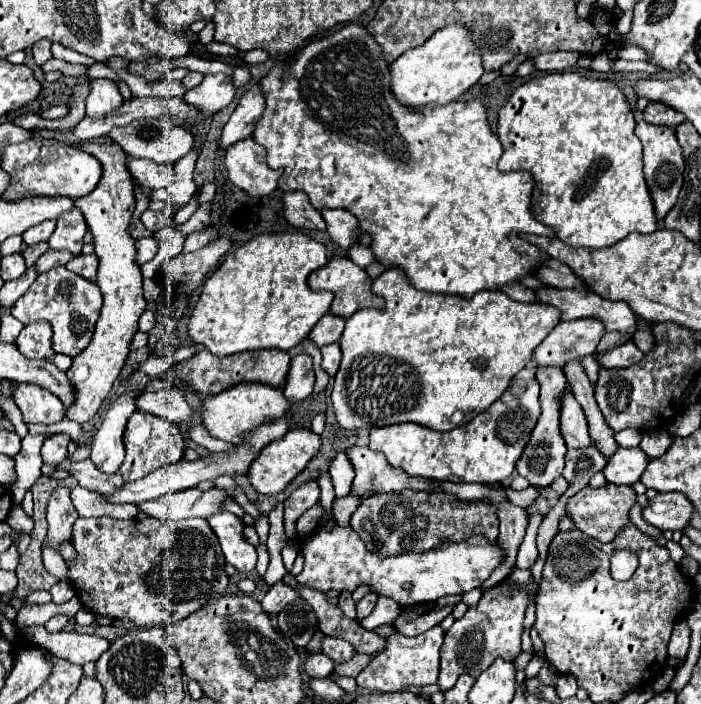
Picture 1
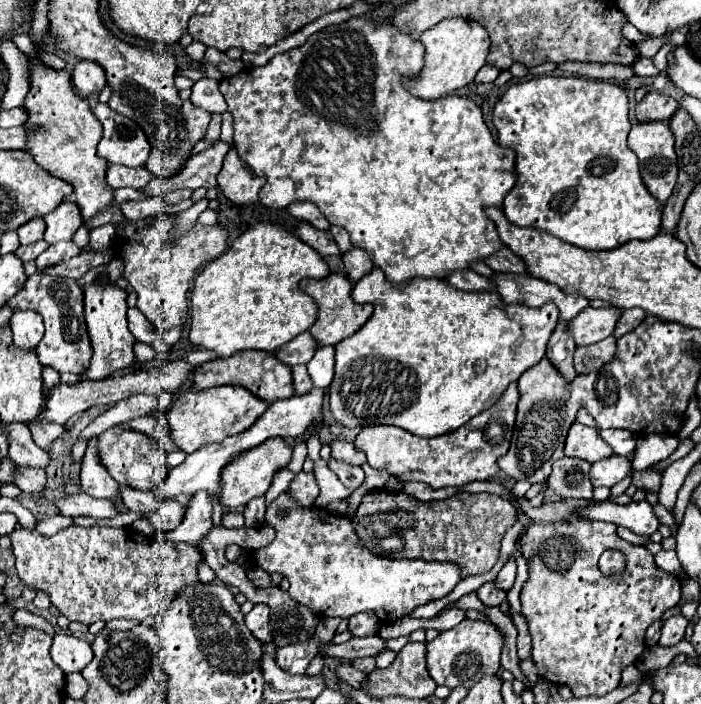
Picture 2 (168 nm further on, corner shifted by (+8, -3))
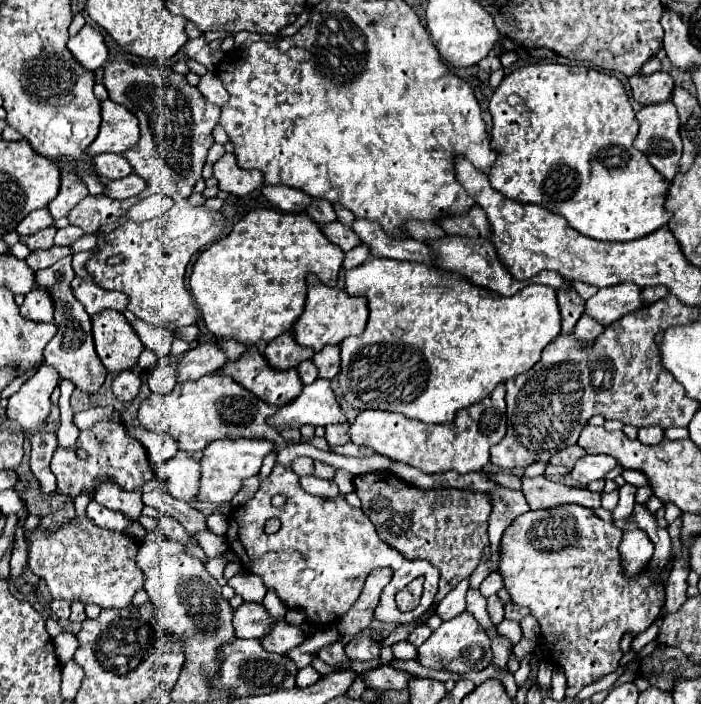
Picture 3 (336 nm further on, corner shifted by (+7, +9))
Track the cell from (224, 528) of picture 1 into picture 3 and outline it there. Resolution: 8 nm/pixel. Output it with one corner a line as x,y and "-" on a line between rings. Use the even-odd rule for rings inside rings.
177,452
171,460
159,464
155,468
155,474
171,496
189,504
195,502
195,494
199,488
199,464
193,454

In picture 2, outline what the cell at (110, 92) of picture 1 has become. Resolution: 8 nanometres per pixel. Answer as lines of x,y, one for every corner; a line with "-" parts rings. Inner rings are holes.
82,60
76,64
72,78
74,78
74,86
78,88
78,92
86,98
102,92
102,88
106,86
104,70
96,62
88,62
88,60

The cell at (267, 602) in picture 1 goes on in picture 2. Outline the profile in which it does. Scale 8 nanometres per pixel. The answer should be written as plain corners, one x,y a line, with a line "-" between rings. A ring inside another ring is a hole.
256,604
244,618
246,626
250,628
250,632
254,632
254,636
258,636
260,642
270,642
272,640
268,614
270,614
270,608
266,604

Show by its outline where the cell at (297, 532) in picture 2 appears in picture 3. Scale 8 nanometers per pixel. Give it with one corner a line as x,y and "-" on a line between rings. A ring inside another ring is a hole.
275,464
271,474
261,480
255,496
233,512
225,538
229,548
241,558
241,564
249,572
263,578
267,590
277,592
279,600
287,608
301,608
307,614
307,620
317,626
335,624
355,604
367,576
375,568
393,570
393,578
383,588
375,610
375,618
381,622
413,622
433,604
437,594
437,568
427,564
427,560
405,560
399,552
395,552
395,548
387,546
377,536
375,526
359,508
349,506
343,496
319,498
305,492
299,484
299,476
283,464
-
275,494
287,498
285,506
275,508
271,504
-
268,516
281,520
281,530
277,534
265,534
264,525
-
419,576
425,578
419,606
413,612
399,612
395,594

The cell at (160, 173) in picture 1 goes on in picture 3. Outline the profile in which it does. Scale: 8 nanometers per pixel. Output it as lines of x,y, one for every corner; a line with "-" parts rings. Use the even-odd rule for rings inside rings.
99,154
93,156
93,170
97,176
105,176
109,180
125,178
131,174
131,166
127,160
123,160
121,154

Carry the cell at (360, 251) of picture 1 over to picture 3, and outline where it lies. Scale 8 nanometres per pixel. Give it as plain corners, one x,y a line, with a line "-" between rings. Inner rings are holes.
315,198
315,200
309,204
307,214
309,214
317,224
329,224
329,222
335,222
335,220
337,220
337,214
335,214
331,202
319,200
319,198

